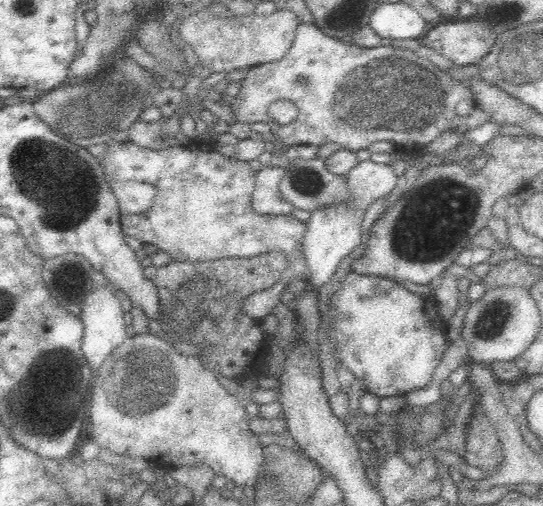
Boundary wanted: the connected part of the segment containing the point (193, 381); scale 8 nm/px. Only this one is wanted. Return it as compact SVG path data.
M145 332L128 336L98 370L91 390L93 400L89 406L89 416L85 418L85 428L91 442L119 456L145 458L157 469L207 464L215 475L226 476L240 487L257 483L257 478L263 474L263 446L258 435L249 428L250 418L245 405L219 384L215 372L207 370L205 362L195 356L177 354L177 350L169 342Z

